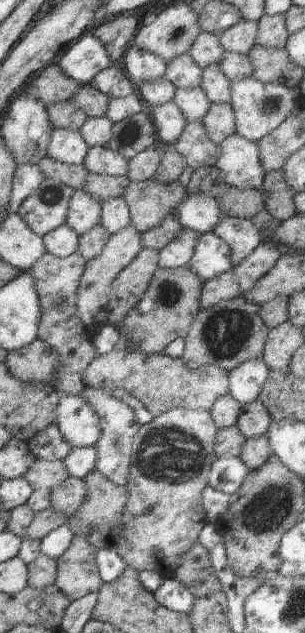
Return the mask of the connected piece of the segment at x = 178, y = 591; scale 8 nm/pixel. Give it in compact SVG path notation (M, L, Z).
M167 577L163 585L154 593L156 603L175 611L175 613L189 613L193 611L193 594L181 581Z

